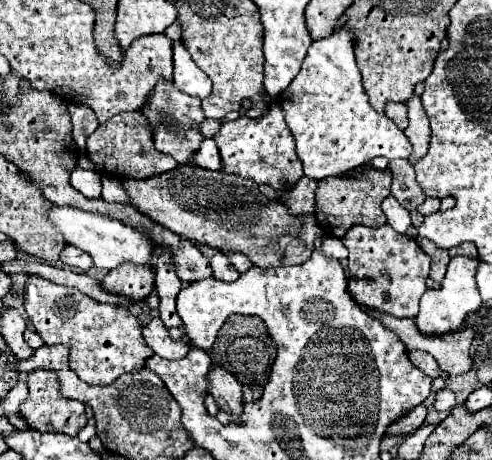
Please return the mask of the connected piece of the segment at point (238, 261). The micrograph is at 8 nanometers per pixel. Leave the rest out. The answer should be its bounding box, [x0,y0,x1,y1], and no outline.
[224,251,252,273]

